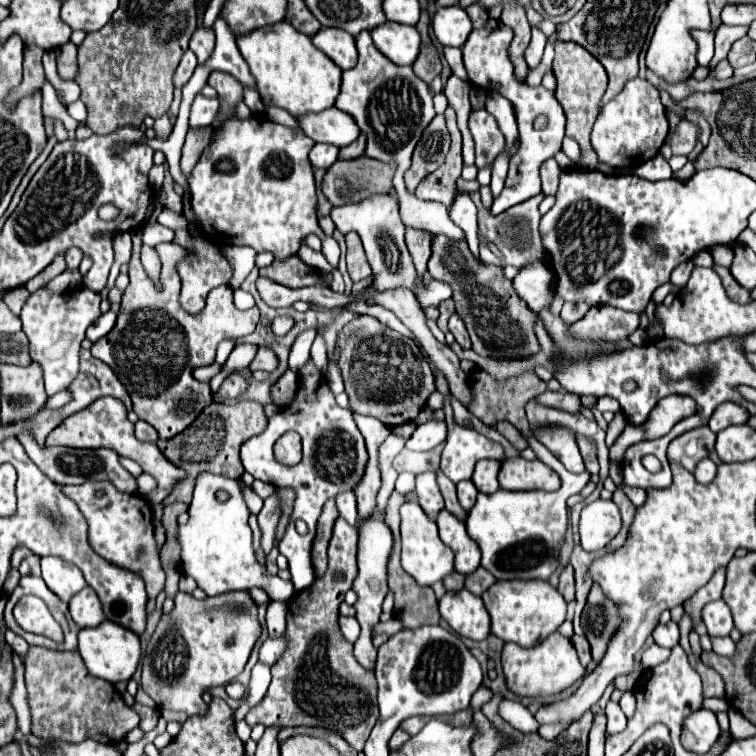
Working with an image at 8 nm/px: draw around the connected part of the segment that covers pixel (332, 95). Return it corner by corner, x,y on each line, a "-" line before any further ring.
276,23
238,35
236,39
240,53
256,79
256,89
264,105
282,107
294,117
324,111
334,105
340,91
342,69
316,49
308,35
296,31
290,23

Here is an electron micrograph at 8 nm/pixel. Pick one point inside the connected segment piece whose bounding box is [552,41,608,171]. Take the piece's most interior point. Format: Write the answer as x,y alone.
581,79

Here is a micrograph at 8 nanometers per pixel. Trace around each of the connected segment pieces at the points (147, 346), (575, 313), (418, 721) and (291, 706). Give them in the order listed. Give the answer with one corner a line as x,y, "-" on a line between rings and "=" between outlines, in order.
140,229
132,231
132,243
134,243
134,249
132,249
132,259
130,259
130,285
126,287
126,291
122,295
122,307
118,313
118,321
116,321
112,333
108,333
108,337
102,337
100,341
96,341
90,351
96,359
110,365
112,371
118,375
118,379
122,381
122,385
128,389
128,393
132,397
136,415
142,421
150,423
158,431
160,439
170,439
170,437
176,437
176,433
180,433
180,429
186,429
200,415
200,411
212,403
210,387
206,383
198,383
194,379
192,371
196,367
214,363
216,347
220,341
230,339
230,337
250,335
260,321
260,311
256,307
248,309
248,311
236,309
232,303
232,287
224,285
224,287
210,291
202,313
198,313
198,315
186,313
178,303
180,275
176,271
176,265
178,265
178,261
182,261
182,257
188,257
190,253
176,243
156,245
156,251
162,261
162,271
160,271
158,281
154,281
148,277
148,273
144,271
142,261
140,261
140,249
142,249
=
564,303
562,307
562,319
572,325
574,321
578,321
580,317
584,317
584,313
588,311
590,307
586,303
=
416,715
416,717
408,717
408,719
404,719
404,721
400,723
400,729
404,729
404,731
410,733
410,735
416,735
426,723
428,723
428,717
420,717
420,715
=
338,517
334,525
334,535
330,539
328,547
328,569
324,577
316,579
314,585
310,585
304,591
294,593
294,597
288,601
288,613
286,613
286,635
288,645
282,653
282,657
272,667
272,683
268,687
266,697
250,709
246,715
248,725
308,725
308,727
324,727
330,731
340,733
356,751
364,749
364,743
378,719
378,701
376,701
376,677
374,671
364,669
354,653
352,643
344,639
340,627
338,627
338,605
344,601
346,591
352,587
352,581
358,573
356,569
356,541
358,533
356,527
350,527
342,517

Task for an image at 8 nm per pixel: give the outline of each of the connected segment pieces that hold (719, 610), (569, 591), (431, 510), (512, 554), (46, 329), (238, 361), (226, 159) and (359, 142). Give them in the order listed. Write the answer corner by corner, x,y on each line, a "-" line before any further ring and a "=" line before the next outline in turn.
712,601
702,609
702,621
708,627
710,637
728,637
734,629
734,621
728,605
720,601
=
568,565
562,575
560,575
560,585
558,585
558,591
564,595
564,599
570,603
574,601
574,593
576,593
576,587
574,587
574,569
572,565
=
428,471
416,477
416,493
418,493
420,505
426,511
426,515
430,519
436,519
438,513
444,509
444,499
442,499
434,471
=
532,431
527,436
529,447
537,458
558,473
561,487
558,491
496,491
492,495
478,493
476,505
470,509
466,519
468,535
482,549
482,567
488,569
496,579
548,579
560,565
558,555
564,545
568,529
568,507
566,499
578,493
590,479
584,471
574,475
564,469
564,465
541,444
=
86,287
72,289
70,293
60,293
60,295
58,293
54,293
54,295
32,293
32,297
26,301
26,305
20,313
22,331
28,335
32,361
38,361
44,369
48,397
52,397
58,391
64,391
78,375
80,343
84,339
88,325
92,325
100,315
102,315
100,313
100,295
=
236,345
236,347
232,349
228,361
224,363
222,371
232,373
232,371
236,371
236,369
244,369
244,367
248,367
248,365
252,363
254,355
256,355
256,349
258,349
256,345
=
252,115
248,119
228,119
210,139
210,145
200,155
196,167
192,169
190,193
196,217
202,223
204,235
214,245
248,245
256,251
272,251
276,259
286,259
296,255
300,241
316,233
322,242
322,253
328,262
337,268
340,247
331,237
327,237
318,227
318,195
314,171
308,161
308,153
314,141
304,135
302,129
294,131
284,125
272,123
264,115
=
360,135
352,145
340,149
340,159
356,159
356,157
360,157
360,155
364,155
364,147
366,147
366,137

